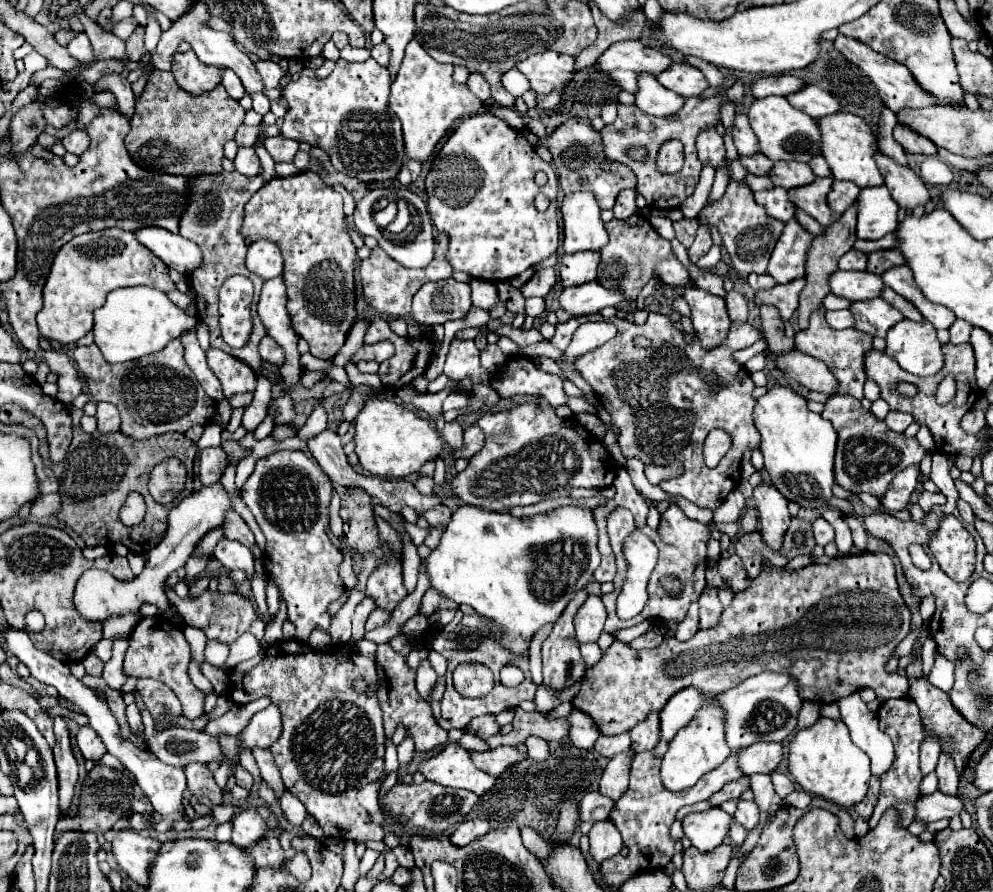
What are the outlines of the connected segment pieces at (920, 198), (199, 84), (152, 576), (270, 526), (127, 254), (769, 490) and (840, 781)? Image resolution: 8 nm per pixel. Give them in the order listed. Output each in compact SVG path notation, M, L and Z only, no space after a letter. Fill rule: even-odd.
M876 150L874 156L880 174L884 174L884 184L890 190L892 198L906 210L914 210L918 204L926 204L930 200L930 192L920 176L908 168L886 156L882 150Z
M192 50L184 54L174 54L172 74L180 84L180 88L190 90L192 94L202 94L206 90L212 90L222 80L220 68L202 64Z
M220 482L202 486L200 490L192 492L186 498L182 498L170 510L168 528L166 528L166 534L164 534L162 542L148 550L146 568L142 570L140 576L136 576L132 582L120 582L104 570L88 570L80 576L80 580L76 584L76 592L74 592L74 604L78 608L78 612L86 620L100 620L102 622L112 614L138 612L140 604L150 602L150 604L156 604L160 608L160 614L170 614L172 616L172 608L170 608L170 602L168 602L166 592L164 592L166 576L170 572L174 572L176 568L186 564L186 560L192 554L192 546L208 530L212 530L212 526L220 526L220 522L224 522L224 518L226 518L226 512L230 512L230 510L232 510L232 498Z
M284 450L280 454L270 454L266 458L260 458L256 462L256 468L254 472L250 474L250 478L246 480L246 484L242 486L242 500L244 504L252 510L258 526L262 528L266 540L268 540L268 546L266 546L266 560L264 566L266 566L266 572L274 576L276 580L276 586L278 590L282 592L284 600L286 600L286 606L288 606L288 620L292 624L296 624L296 640L306 644L312 630L314 628L330 628L330 636L332 636L332 642L334 644L340 644L340 642L348 642L350 640L350 630L352 630L352 614L354 614L354 608L364 600L366 596L366 578L368 574L376 568L376 564L380 562L382 558L382 550L380 546L368 554L362 556L362 572L358 576L358 584L352 588L346 604L338 610L334 622L332 622L332 616L328 614L328 604L342 598L342 594L346 592L346 586L340 578L340 564L344 560L342 552L334 546L332 538L328 536L328 504L330 504L330 492L332 492L332 482L330 478L320 470L318 462L300 452L300 450Z
M108 228L102 232L86 232L64 244L50 268L42 298L44 306L38 312L38 328L46 340L72 344L92 330L92 310L104 304L104 298L114 288L124 286L152 286L162 292L176 290L176 284L168 276L168 266L154 256L148 248L136 242L132 232ZM104 236L104 246L100 244Z
M764 480L754 488L752 500L754 500L754 506L758 508L760 532L764 542L772 550L778 550L782 544L782 536L790 524L788 500L768 480Z
M820 716L816 724L800 728L790 740L788 770L806 792L822 796L838 806L850 808L856 802L860 802L868 790L870 758L858 746L854 746L848 728L842 720Z

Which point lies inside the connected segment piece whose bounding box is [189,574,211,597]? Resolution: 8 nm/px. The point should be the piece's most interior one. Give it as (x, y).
(200, 585)

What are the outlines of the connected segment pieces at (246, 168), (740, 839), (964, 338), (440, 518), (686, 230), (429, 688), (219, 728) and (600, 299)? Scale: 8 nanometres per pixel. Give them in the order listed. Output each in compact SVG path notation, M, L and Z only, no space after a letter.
M240 146L238 148L238 154L234 158L234 164L236 164L236 170L240 174L248 176L248 178L260 174L260 160L258 160L258 156L256 156L256 152L252 148Z
M732 822L732 828L730 828L730 840L736 844L736 846L742 846L746 836L748 836L748 830L744 826L740 826L738 822Z
M956 320L956 322L948 328L948 332L950 332L950 344L968 342L970 330L972 330L972 324L968 324L968 322L964 322L964 320Z
M442 504L442 508L438 506L438 508L428 510L428 514L418 514L418 516L426 518L426 520L428 520L428 522L434 526L434 524L446 524L446 522L450 520L452 512L450 512L450 508L448 508L448 506L444 506L444 504Z
M684 218L680 222L674 222L674 230L676 230L676 238L682 242L682 246L688 248L696 236L696 220Z
M422 660L420 662L420 668L418 668L418 674L416 674L416 688L418 688L418 694L428 700L436 688L436 672L430 668L428 660Z
M264 696L264 698L258 698L250 704L246 704L242 710L228 710L222 718L216 718L216 720L210 720L208 726L204 728L204 732L208 734L214 734L214 736L220 736L220 734L238 734L242 732L242 728L248 724L250 716L258 710L264 710L266 706L270 706L270 698Z
M588 282L588 284L564 288L558 300L560 300L560 308L566 310L570 316L588 316L588 314L596 314L600 308L618 306L624 300L624 296L620 292L602 288L598 282Z

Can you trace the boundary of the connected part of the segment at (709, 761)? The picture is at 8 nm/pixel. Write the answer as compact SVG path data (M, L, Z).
M704 706L698 712L698 718L692 720L692 724L688 724L684 730L680 730L668 744L668 752L662 756L660 762L662 784L672 792L686 790L694 786L706 772L718 768L728 756L730 750L726 746L726 736L722 728L722 710L718 706Z

